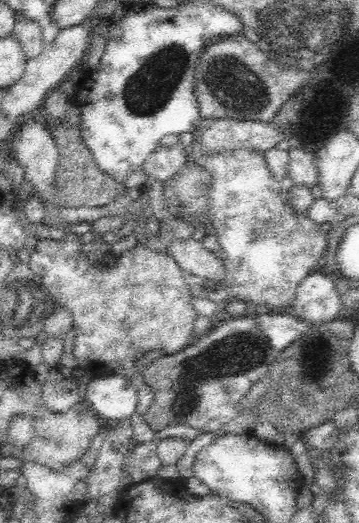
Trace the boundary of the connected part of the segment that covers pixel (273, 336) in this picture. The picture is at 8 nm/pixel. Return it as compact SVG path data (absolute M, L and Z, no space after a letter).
M292 312L286 314L258 314L254 321L258 323L260 331L267 336L270 346L274 350L284 350L292 342L306 333L308 326Z

